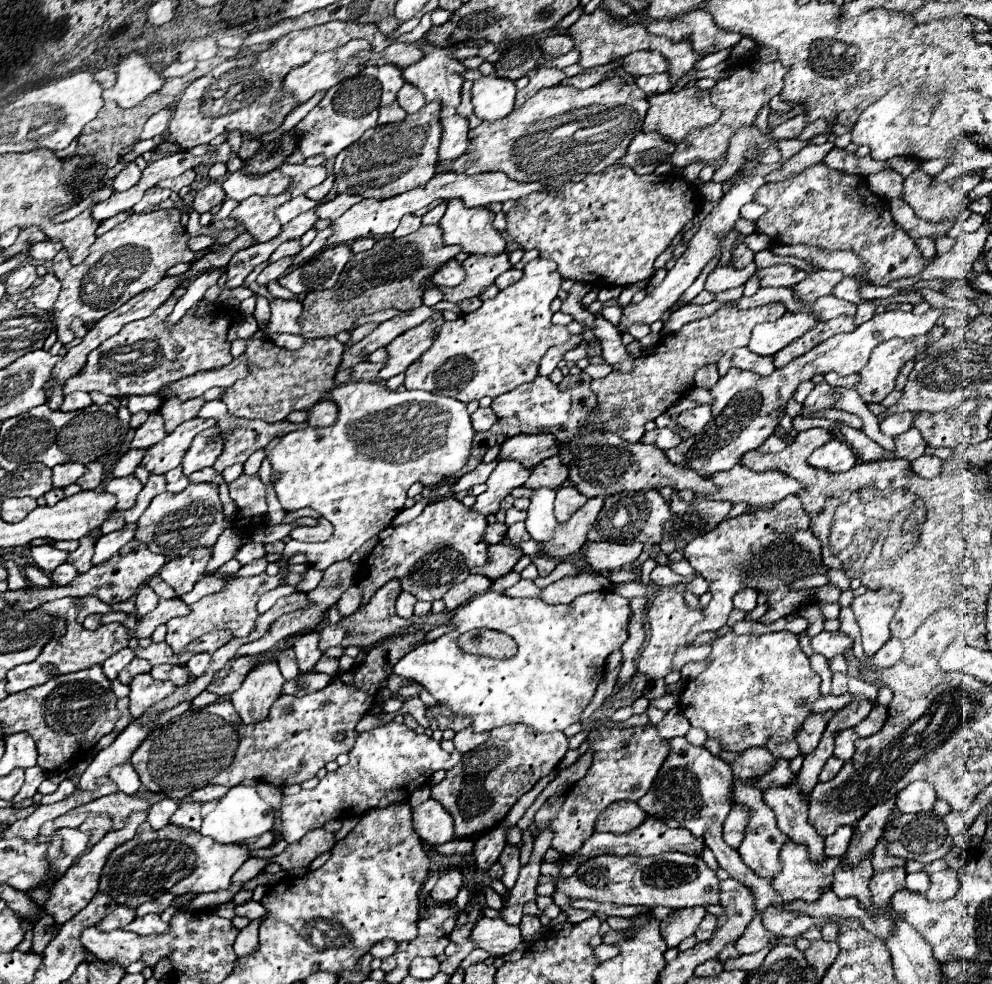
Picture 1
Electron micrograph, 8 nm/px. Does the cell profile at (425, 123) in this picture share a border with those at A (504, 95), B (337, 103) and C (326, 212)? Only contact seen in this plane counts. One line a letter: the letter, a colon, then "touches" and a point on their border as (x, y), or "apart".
A: apart
B: touches (356, 141)
C: touches (351, 194)

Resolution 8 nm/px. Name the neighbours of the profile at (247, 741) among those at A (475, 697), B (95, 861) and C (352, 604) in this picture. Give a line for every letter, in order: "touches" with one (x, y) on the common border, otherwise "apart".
A: touches (404, 655)
B: apart
C: apart

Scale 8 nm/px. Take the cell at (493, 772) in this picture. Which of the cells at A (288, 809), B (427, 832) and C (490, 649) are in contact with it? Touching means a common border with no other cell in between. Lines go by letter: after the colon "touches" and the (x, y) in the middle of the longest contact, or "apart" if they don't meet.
A: touches (456, 763)
B: touches (447, 813)
C: apart

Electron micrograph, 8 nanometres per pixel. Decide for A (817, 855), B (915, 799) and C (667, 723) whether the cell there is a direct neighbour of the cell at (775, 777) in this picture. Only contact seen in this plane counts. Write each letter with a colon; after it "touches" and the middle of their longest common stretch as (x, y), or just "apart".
A: touches (778, 785)
B: apart
C: apart

